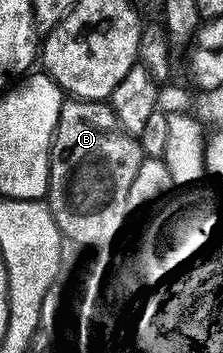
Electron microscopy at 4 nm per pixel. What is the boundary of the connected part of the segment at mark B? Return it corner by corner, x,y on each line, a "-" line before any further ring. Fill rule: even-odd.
68,100
63,103
61,114
58,116
57,126
54,130
54,140
50,144
49,160
49,186
47,188
46,205
50,213
54,216
54,221
59,230
62,231
63,237
74,244
79,244
82,248
98,248
94,250
106,250
111,247
110,244
122,232
122,227
126,224
126,216
131,215
128,206
128,190
132,187
132,182
136,179
136,170
140,170
140,162
144,159
142,148
135,137
128,136
122,129
119,129
114,112
110,106
103,101
85,101
85,100

